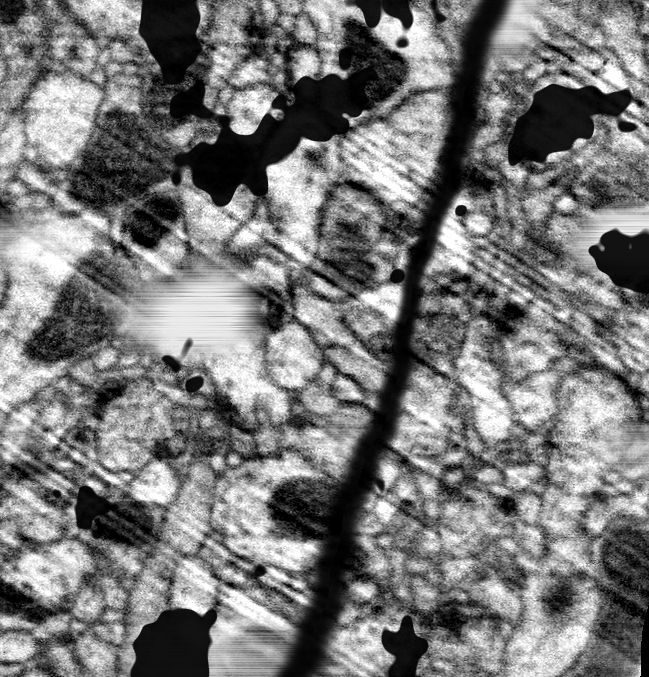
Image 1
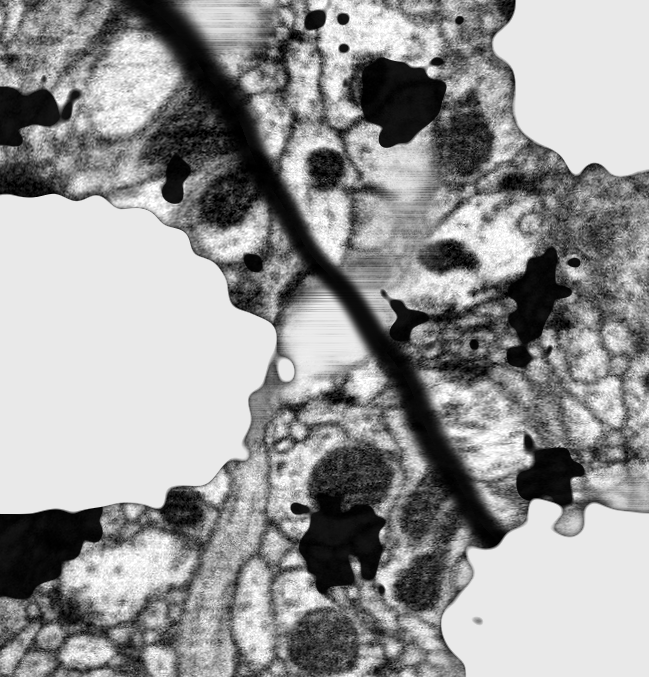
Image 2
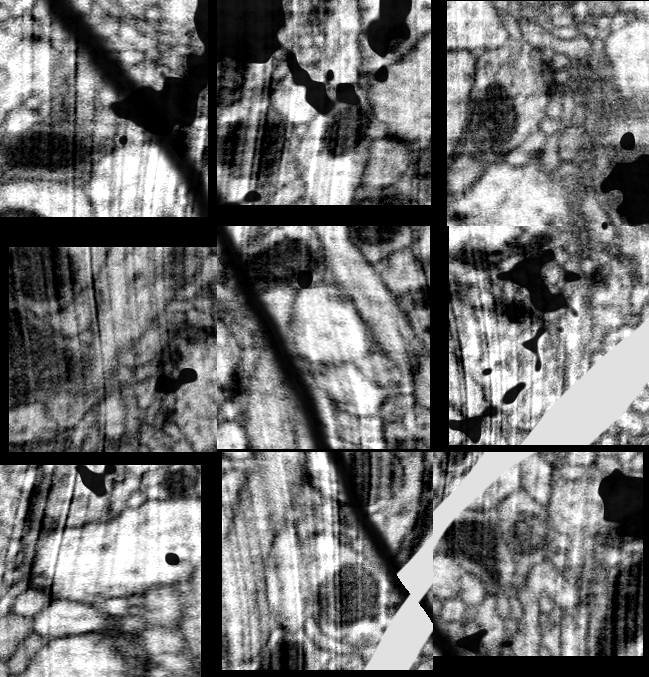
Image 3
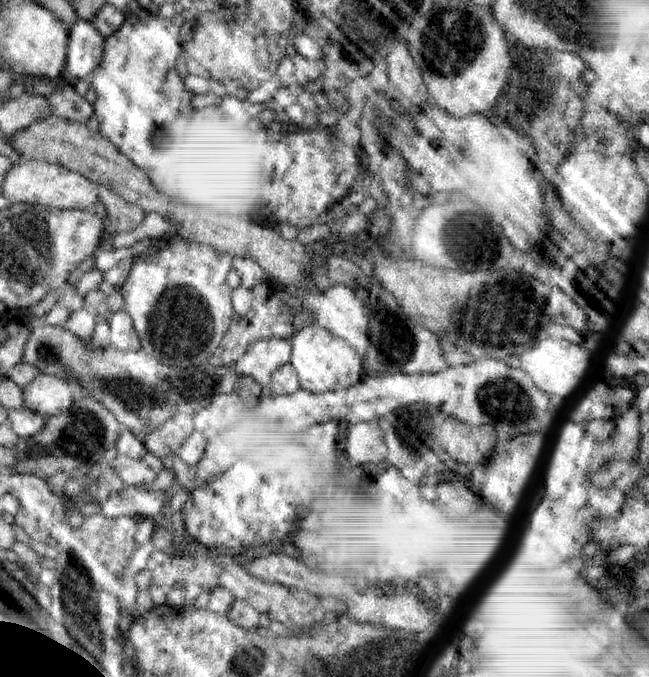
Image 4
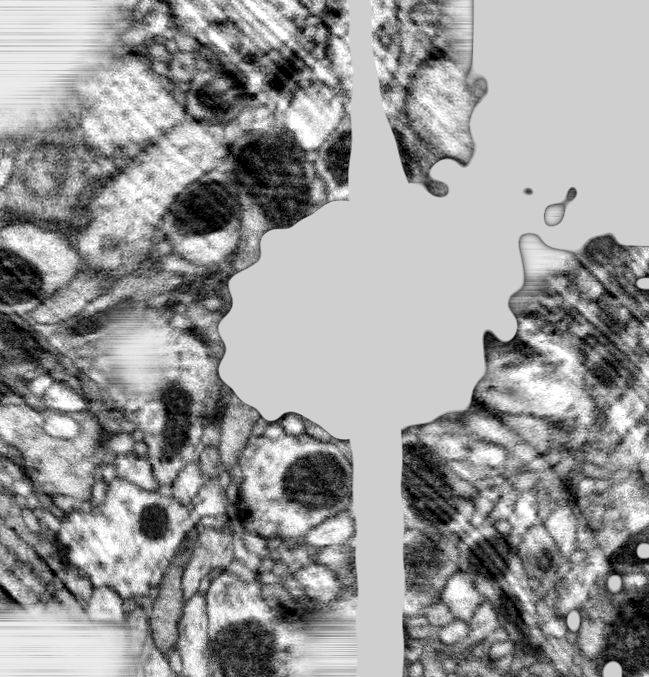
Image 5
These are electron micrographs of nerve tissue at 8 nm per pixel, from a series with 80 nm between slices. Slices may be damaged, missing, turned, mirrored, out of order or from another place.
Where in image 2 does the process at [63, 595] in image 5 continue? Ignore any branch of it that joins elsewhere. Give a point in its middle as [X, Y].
[32, 676]

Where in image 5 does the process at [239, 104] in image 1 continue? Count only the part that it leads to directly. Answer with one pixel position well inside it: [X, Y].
[314, 113]

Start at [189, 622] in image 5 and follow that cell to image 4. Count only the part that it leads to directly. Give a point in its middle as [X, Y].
[39, 184]

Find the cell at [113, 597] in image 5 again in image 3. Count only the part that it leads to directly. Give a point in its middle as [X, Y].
[56, 621]

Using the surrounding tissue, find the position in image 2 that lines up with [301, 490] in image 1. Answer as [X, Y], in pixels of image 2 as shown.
[339, 464]

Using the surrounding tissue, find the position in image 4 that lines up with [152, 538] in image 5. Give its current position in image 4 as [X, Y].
[143, 134]

